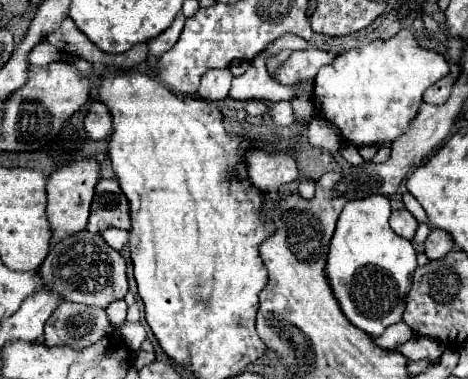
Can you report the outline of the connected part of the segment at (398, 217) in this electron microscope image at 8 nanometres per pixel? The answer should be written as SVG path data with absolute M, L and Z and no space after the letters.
M396 209L392 211L392 217L390 217L390 227L394 229L396 235L404 237L404 239L412 239L416 229L418 229L418 221L412 217L410 211L406 209Z

